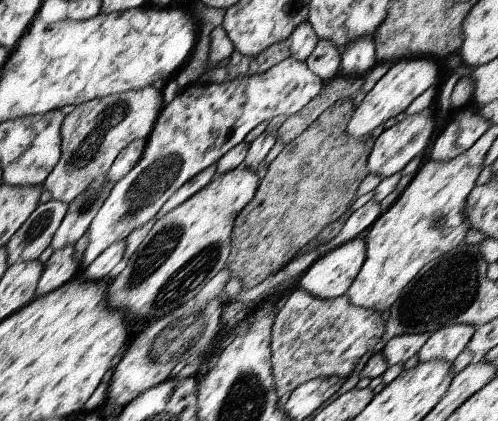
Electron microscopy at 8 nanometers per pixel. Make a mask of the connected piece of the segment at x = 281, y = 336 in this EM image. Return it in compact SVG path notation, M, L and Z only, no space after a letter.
M294 287L271 326L271 365L277 397L316 377L354 377L364 354L374 350L384 332L380 311L353 305L346 295L321 299Z

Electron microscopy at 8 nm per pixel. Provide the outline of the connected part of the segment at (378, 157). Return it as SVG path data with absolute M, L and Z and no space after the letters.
M425 108L413 115L408 115L403 120L396 122L390 128L384 130L375 140L371 153L367 160L367 167L372 174L378 174L382 179L400 172L416 154L423 152L428 146L434 129L438 125L436 111L432 108Z

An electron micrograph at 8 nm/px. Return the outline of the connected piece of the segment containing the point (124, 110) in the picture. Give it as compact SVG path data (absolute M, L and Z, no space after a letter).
M153 85L125 93L111 94L79 104L67 114L61 126L62 150L60 160L43 182L43 191L48 190L52 199L65 202L68 206L87 186L98 177L106 175L116 157L128 144L136 139L146 139L151 133L160 111L163 109L162 92Z

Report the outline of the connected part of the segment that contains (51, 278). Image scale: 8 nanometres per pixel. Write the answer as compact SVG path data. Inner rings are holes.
M66 245L55 250L48 261L43 264L43 269L37 282L35 298L50 294L60 288L70 279L74 279L80 268L80 262L74 259L74 245Z

